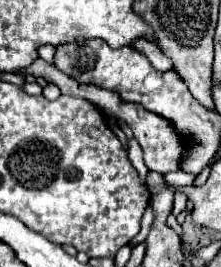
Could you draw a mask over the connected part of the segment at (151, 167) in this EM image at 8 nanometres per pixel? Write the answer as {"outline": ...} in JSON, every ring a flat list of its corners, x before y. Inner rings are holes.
{"outline":[[36,59,32,63,32,67,26,67,26,71,20,71,24,75,34,75,34,77,44,77,48,83,52,85,58,85,60,91,64,95,74,95,74,97,82,97,98,107,102,107,106,113,114,115,114,117,120,117,124,119,130,129,134,131,134,137,136,141,142,145,142,151,144,151,144,163,148,167,148,171,156,171,156,173,170,173,170,171,178,171,178,163,182,159,182,153,186,151,186,145,182,143,182,139,176,135,174,127,162,119,160,115,154,115,150,111,146,111,142,105,134,105,134,103,124,103,120,101,120,97,114,93,114,91,106,91,102,87,94,87,94,85,84,85,84,83,78,83,76,79,70,79,70,75,58,71,52,63,46,63,44,59]]}

